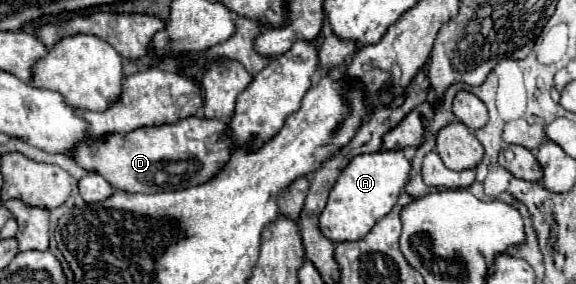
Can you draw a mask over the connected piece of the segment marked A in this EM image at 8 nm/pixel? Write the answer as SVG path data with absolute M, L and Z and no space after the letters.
M383 150L375 154L361 154L353 158L337 178L325 210L319 216L319 230L331 242L361 240L377 220L381 220L395 206L401 190L409 182L411 162L401 150Z

